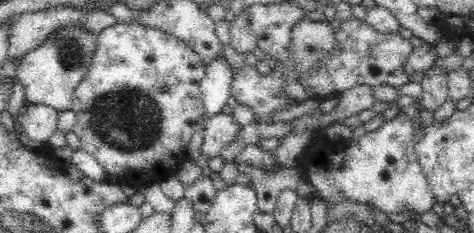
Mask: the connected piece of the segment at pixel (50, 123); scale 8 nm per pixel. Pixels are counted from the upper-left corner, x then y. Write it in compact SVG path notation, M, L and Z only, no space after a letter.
M28 104L19 119L22 133L33 141L47 141L57 129L58 112L47 105Z

